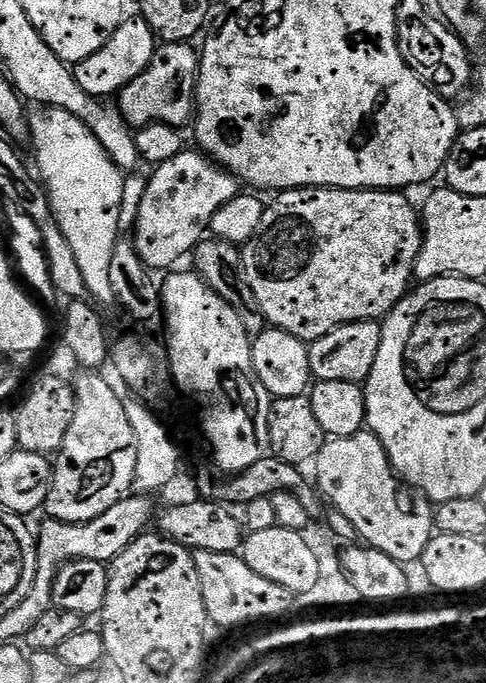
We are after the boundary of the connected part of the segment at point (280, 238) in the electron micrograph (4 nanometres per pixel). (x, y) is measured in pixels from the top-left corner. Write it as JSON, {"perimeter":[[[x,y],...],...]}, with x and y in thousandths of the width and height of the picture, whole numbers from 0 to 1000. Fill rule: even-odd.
{"perimeter":[[[597,275],[591,281],[574,283],[566,288],[568,294],[545,303],[539,325],[523,348],[514,348],[498,363],[506,413],[527,438],[527,449],[543,461],[545,470],[558,479],[578,480],[582,486],[605,489],[628,501],[663,495],[700,479],[702,474],[726,474],[739,469],[788,470],[813,445],[840,432],[844,417],[852,410],[856,379],[872,359],[866,312],[858,300],[854,305],[831,287],[837,286],[823,278],[735,278],[728,275]]]}

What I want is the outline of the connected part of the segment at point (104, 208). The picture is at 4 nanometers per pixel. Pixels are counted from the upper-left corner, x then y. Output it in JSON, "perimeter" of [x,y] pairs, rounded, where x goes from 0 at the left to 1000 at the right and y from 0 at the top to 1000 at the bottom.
{"perimeter":[[[126,158],[74,161],[62,170],[62,212],[74,221],[74,240],[80,262],[99,284],[107,303],[107,318],[119,325],[128,343],[136,343],[136,354],[144,354],[144,366],[152,366],[152,379],[160,382],[169,400],[169,413],[177,413],[183,435],[200,447],[239,445],[235,425],[226,420],[226,384],[235,384],[235,366],[249,350],[247,315],[255,310],[255,264],[257,253],[224,231],[220,220],[185,196],[185,190],[152,167]]]}

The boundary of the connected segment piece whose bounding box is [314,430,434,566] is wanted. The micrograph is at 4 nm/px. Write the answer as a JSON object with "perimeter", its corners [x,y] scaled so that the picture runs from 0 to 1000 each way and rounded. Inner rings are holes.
{"perimeter":[[[743,630],[724,638],[677,643],[650,666],[648,685],[646,703],[665,731],[677,732],[689,748],[712,753],[755,801],[774,802],[829,829],[870,816],[893,783],[891,739],[870,723],[854,732],[823,716],[827,704],[770,634]]]}

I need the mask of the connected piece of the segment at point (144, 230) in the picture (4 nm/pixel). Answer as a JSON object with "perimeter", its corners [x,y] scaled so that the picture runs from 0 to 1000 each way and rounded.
{"perimeter":[[[381,220],[350,237],[319,242],[313,259],[288,287],[288,306],[280,310],[280,346],[276,356],[288,382],[302,392],[352,394],[379,373],[393,370],[422,350],[434,335],[436,321],[457,302],[484,287],[496,286],[498,275],[484,258],[463,252],[409,221]]]}

